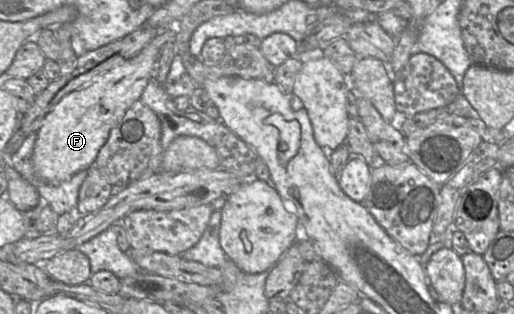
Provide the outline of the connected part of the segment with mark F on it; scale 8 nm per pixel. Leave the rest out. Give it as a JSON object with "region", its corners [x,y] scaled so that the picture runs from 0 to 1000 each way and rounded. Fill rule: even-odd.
{"region":[[[294,131],[259,185],[193,239],[169,271],[125,306],[91,363],[70,420],[62,519],[70,557],[99,586],[167,545],[187,510],[214,417],[249,344],[272,315],[294,248],[302,248],[307,153]]]}

